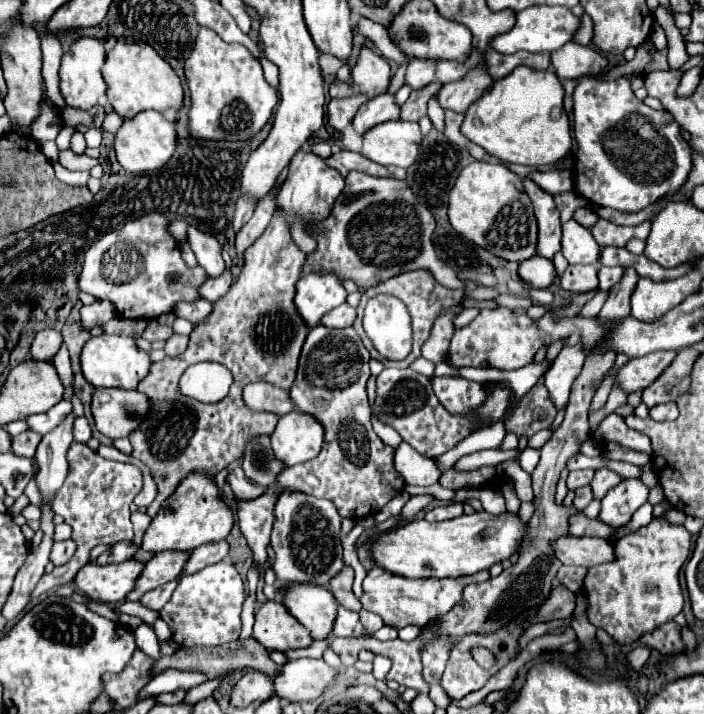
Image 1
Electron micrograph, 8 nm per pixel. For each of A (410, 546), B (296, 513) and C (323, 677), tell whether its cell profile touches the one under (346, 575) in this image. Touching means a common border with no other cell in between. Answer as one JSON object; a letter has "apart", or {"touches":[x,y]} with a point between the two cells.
{"A":"apart","B":{"touches":[333,574]},"C":"apart"}

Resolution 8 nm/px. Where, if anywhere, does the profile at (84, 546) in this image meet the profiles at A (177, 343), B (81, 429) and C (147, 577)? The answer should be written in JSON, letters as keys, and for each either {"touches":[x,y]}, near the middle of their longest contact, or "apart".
{"A":"apart","B":{"touches":[80,441]},"C":"apart"}

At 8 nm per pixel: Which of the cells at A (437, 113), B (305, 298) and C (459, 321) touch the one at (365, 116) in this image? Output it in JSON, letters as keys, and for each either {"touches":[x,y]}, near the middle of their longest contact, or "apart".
{"A":"apart","B":"apart","C":"apart"}

